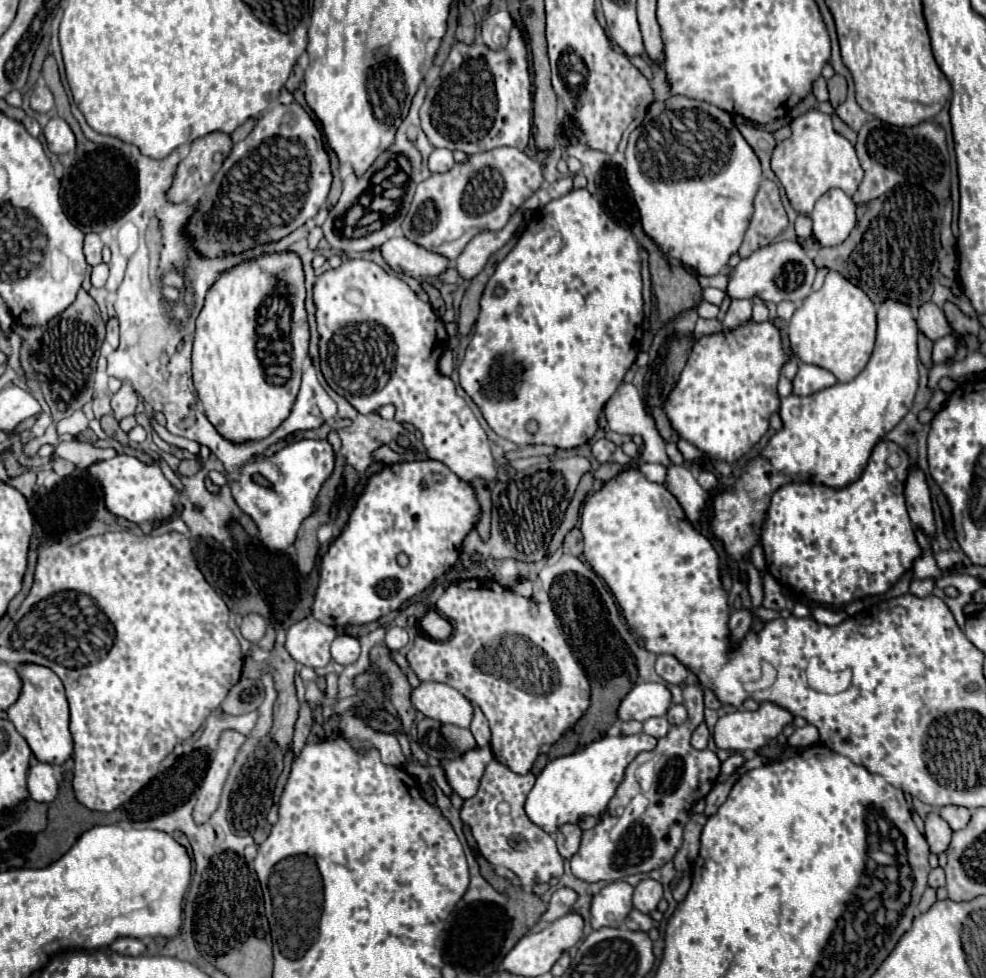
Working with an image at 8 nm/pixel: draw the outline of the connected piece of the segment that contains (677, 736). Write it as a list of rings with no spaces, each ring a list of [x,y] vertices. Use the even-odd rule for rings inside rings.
[[[700,682],[684,686],[684,700],[688,710],[688,722],[680,726],[672,726],[670,732],[658,740],[658,746],[652,752],[640,754],[626,770],[626,780],[610,800],[602,820],[596,828],[586,830],[582,834],[580,850],[572,856],[572,874],[584,882],[614,882],[624,880],[632,874],[650,872],[662,868],[668,860],[674,858],[676,850],[682,844],[682,830],[690,818],[692,806],[696,800],[704,798],[716,784],[720,772],[720,760],[712,750],[696,750],[690,746],[690,736],[704,722],[704,686]],[[642,764],[652,764],[656,772],[656,782],[644,790],[638,780],[638,768]],[[644,794],[648,798],[648,806],[642,816],[638,816],[622,834],[620,838],[612,838],[612,830],[616,828],[618,820],[622,818],[624,810],[636,798]]]

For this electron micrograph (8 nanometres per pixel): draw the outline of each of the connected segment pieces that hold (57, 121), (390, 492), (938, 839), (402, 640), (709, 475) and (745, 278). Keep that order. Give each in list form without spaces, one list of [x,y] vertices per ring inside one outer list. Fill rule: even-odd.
[[[52,118],[44,128],[44,136],[50,152],[54,154],[66,154],[74,150],[74,134],[62,118]]]
[[[438,460],[422,462],[398,462],[382,472],[374,474],[362,496],[358,498],[344,532],[332,542],[330,550],[322,558],[320,584],[316,590],[312,614],[326,626],[348,626],[348,624],[370,624],[378,618],[398,610],[408,598],[426,590],[438,576],[452,568],[462,550],[464,536],[472,530],[480,514],[480,504],[470,484],[462,482],[446,464]],[[430,474],[442,474],[442,484],[424,484]],[[404,552],[410,558],[410,566],[402,568],[396,556]]]
[[[932,812],[932,814],[924,820],[924,824],[926,824],[926,832],[924,832],[926,842],[928,842],[930,850],[940,856],[942,852],[948,850],[952,830],[950,830],[950,826],[938,816],[938,812]]]
[[[390,626],[384,644],[386,644],[390,650],[400,650],[400,648],[404,648],[404,646],[408,644],[408,632],[406,632],[404,628]]]
[[[702,470],[700,474],[698,474],[698,484],[706,490],[706,492],[712,492],[714,488],[716,488],[716,484],[718,484],[718,478],[716,478],[716,474],[714,472],[710,472],[710,470]]]
[[[780,240],[772,242],[766,248],[756,250],[750,258],[740,260],[740,264],[732,270],[728,268],[728,290],[726,294],[732,298],[762,298],[764,302],[802,302],[812,292],[812,282],[816,276],[816,264],[806,254],[806,250],[796,240]]]

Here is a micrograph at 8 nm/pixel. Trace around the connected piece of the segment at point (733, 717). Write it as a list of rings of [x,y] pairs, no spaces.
[[[760,702],[758,710],[750,712],[750,710],[736,710],[732,714],[726,714],[722,716],[718,722],[716,722],[716,728],[714,728],[714,742],[718,748],[722,750],[730,750],[730,752],[744,752],[744,750],[758,750],[762,748],[768,740],[776,738],[778,734],[782,734],[784,726],[792,724],[794,722],[794,716],[776,706],[774,702]]]

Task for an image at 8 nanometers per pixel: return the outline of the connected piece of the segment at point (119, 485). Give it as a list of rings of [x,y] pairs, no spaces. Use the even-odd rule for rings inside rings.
[[[118,454],[110,460],[94,462],[88,468],[88,474],[98,480],[102,494],[104,494],[106,508],[118,518],[126,518],[134,524],[142,524],[142,522],[164,520],[174,514],[176,490],[170,486],[170,482],[166,480],[166,476],[162,474],[162,470],[156,464],[146,466],[140,460],[136,460],[134,456]]]

